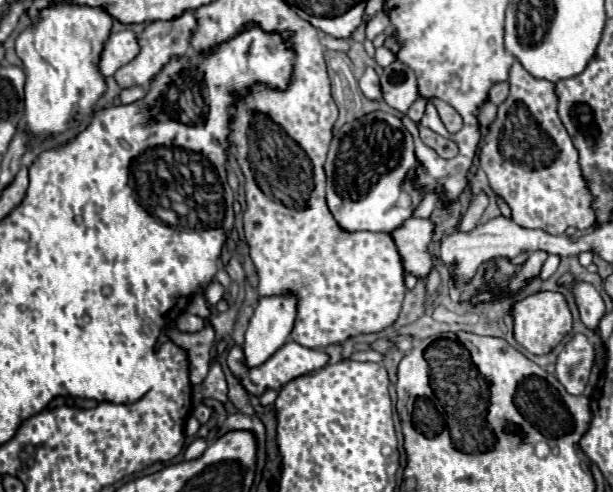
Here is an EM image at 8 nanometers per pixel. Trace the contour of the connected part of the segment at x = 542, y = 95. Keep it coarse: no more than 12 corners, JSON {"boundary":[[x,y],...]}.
{"boundary":[[519,61],[479,149],[513,221],[597,223],[553,83]]}

